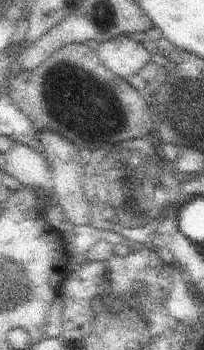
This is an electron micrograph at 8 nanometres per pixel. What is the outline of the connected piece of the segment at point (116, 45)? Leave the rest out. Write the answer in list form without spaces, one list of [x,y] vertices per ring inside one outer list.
[[[120,35],[99,43],[96,52],[108,70],[126,80],[138,75],[152,58],[144,43],[133,40],[130,35]]]

